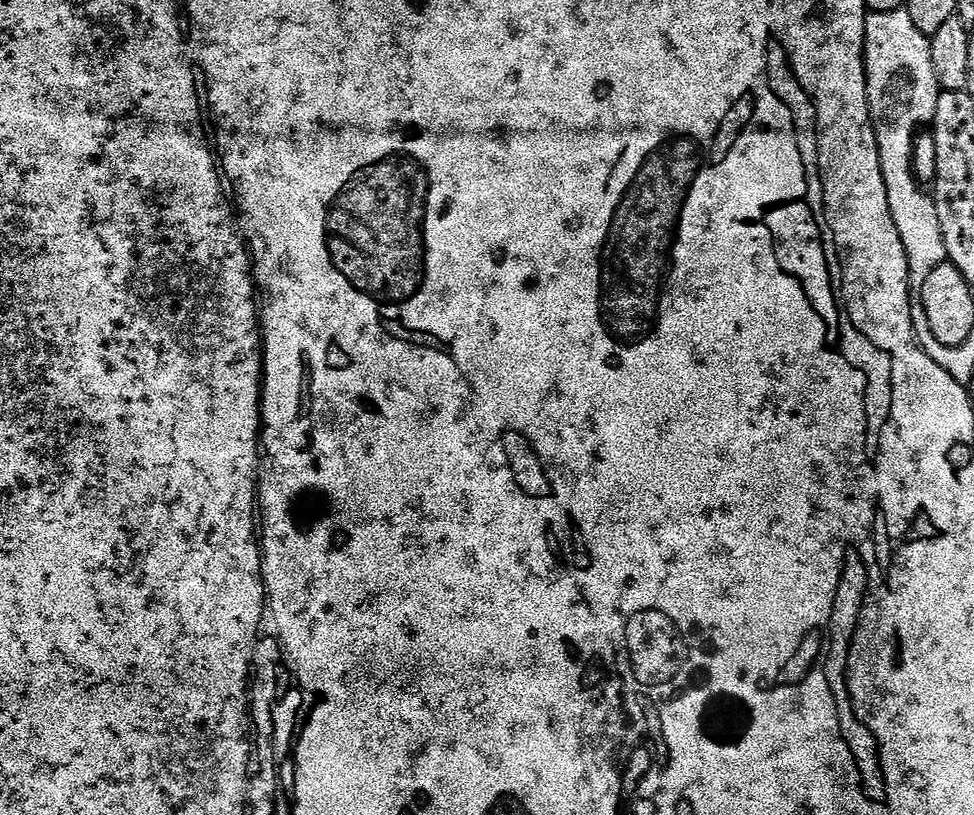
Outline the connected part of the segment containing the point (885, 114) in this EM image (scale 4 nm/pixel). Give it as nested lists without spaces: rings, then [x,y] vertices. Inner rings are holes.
[[[907,10],[872,12],[864,35],[864,69],[868,75],[868,101],[872,104],[872,122],[876,125],[890,212],[906,250],[908,283],[911,291],[916,293],[910,306],[916,306],[922,304],[918,293],[930,274],[948,260],[936,201],[920,189],[922,184],[917,179],[912,158],[917,136],[936,117],[942,91],[932,57],[932,41],[914,26],[914,18],[910,18]]]

